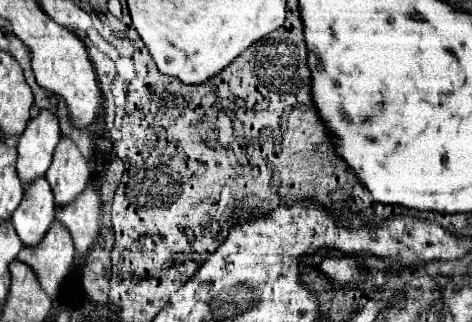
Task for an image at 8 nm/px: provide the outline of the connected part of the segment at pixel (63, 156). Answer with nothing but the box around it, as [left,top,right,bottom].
[44,138,90,206]

